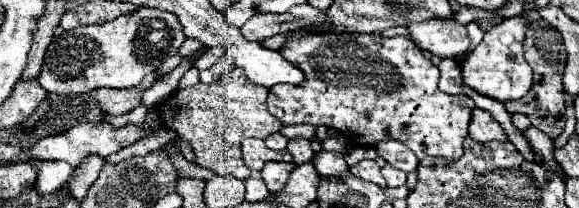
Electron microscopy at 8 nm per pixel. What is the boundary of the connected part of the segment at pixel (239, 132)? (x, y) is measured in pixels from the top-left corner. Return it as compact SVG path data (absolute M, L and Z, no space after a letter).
M235 69L211 85L197 83L193 87L177 89L155 105L155 113L159 115L163 127L173 129L179 139L191 145L197 165L219 175L231 175L245 181L251 175L251 169L241 163L243 137L271 135L281 129L279 119L275 119L275 115L271 115L267 109L268 94L269 89L253 85L243 71Z

